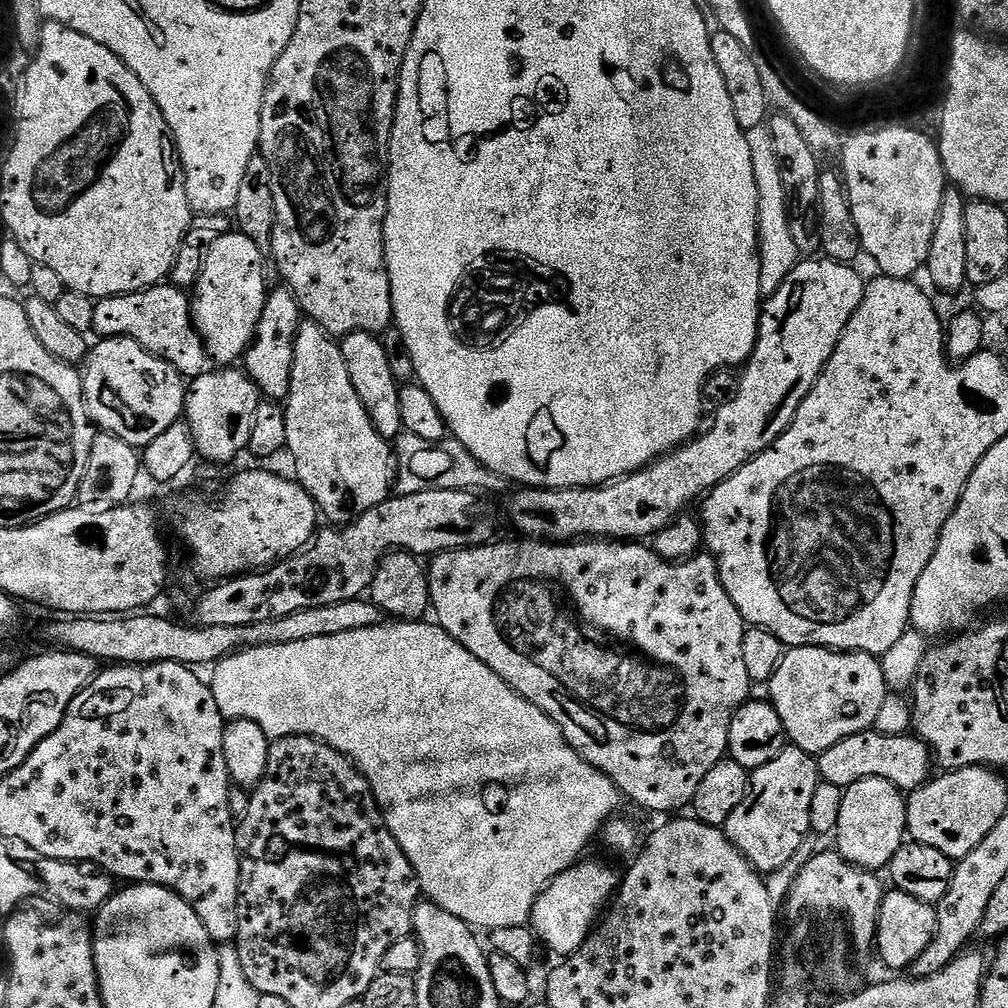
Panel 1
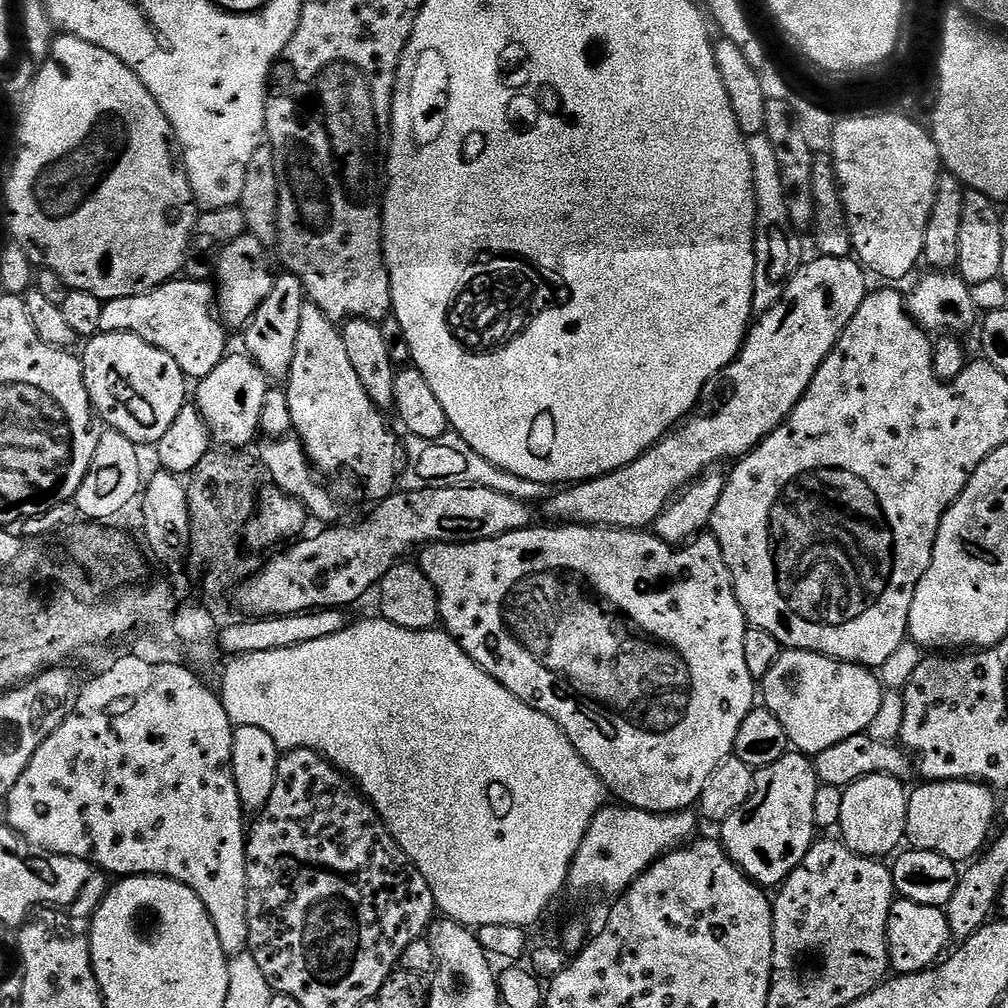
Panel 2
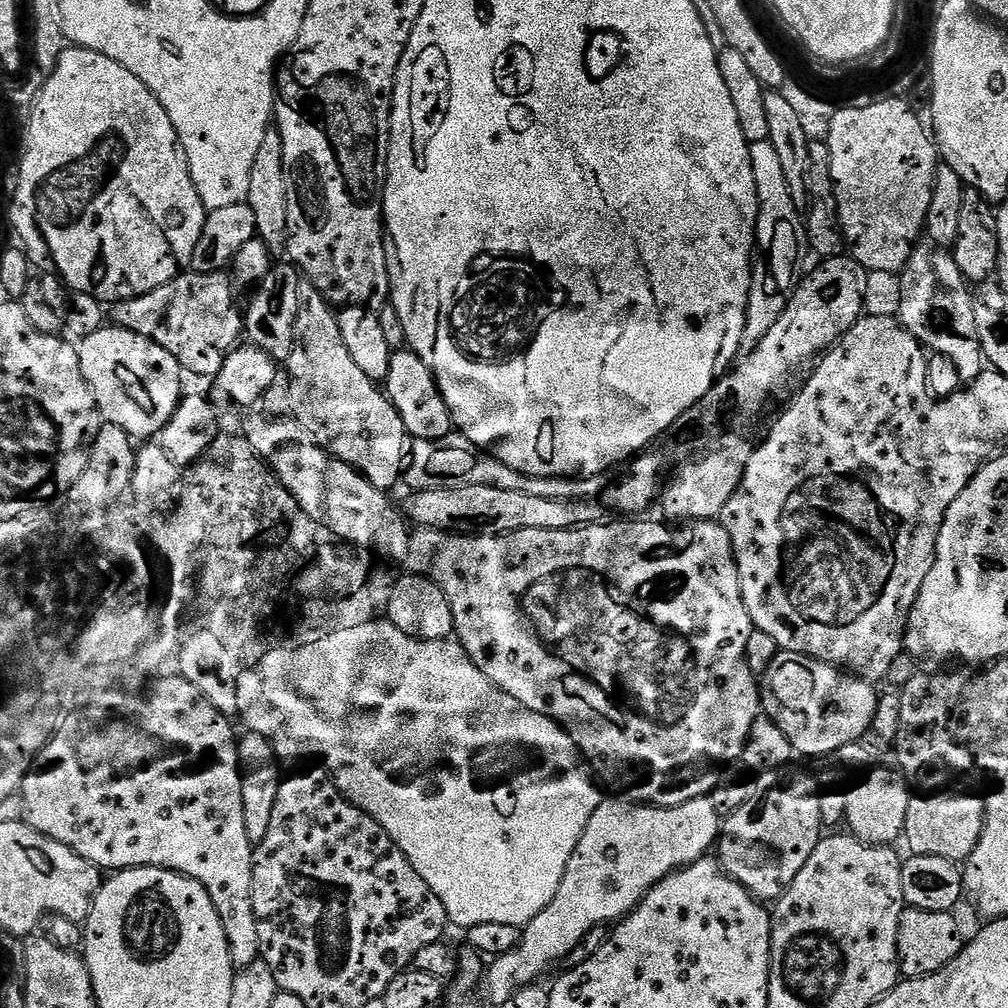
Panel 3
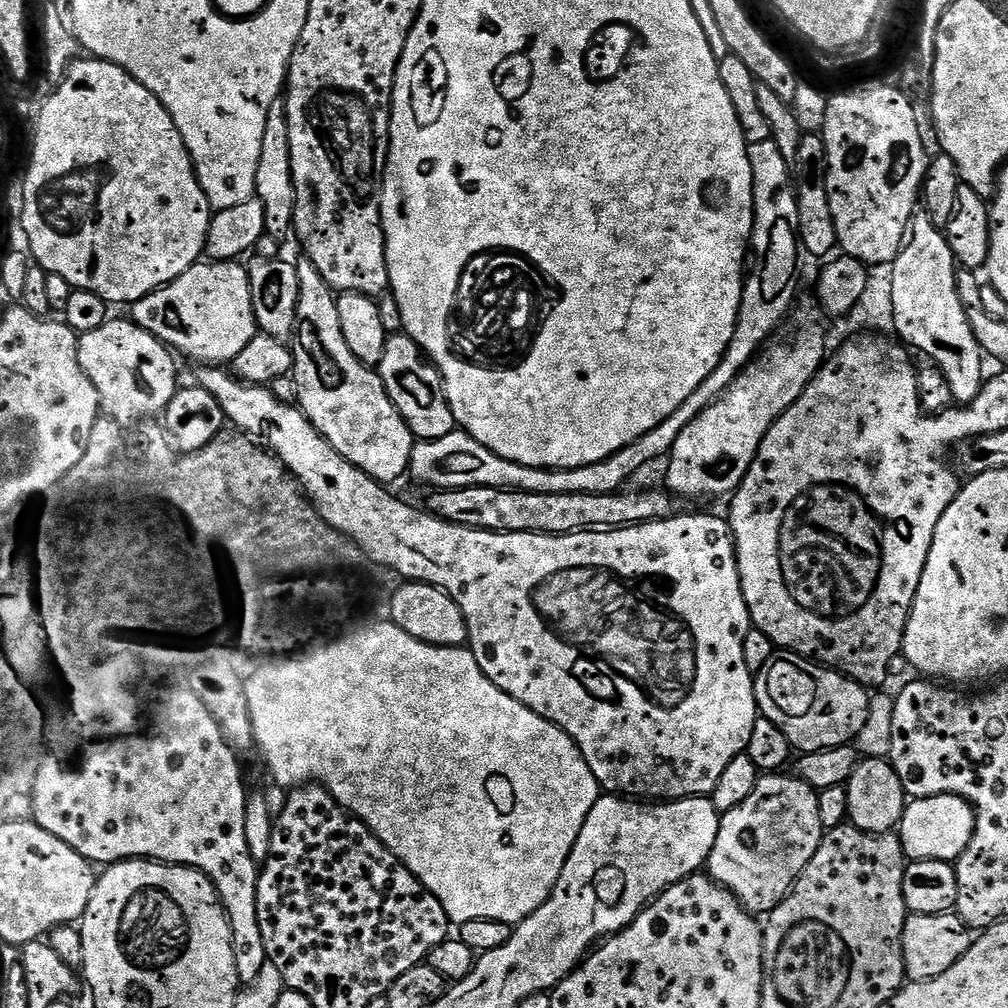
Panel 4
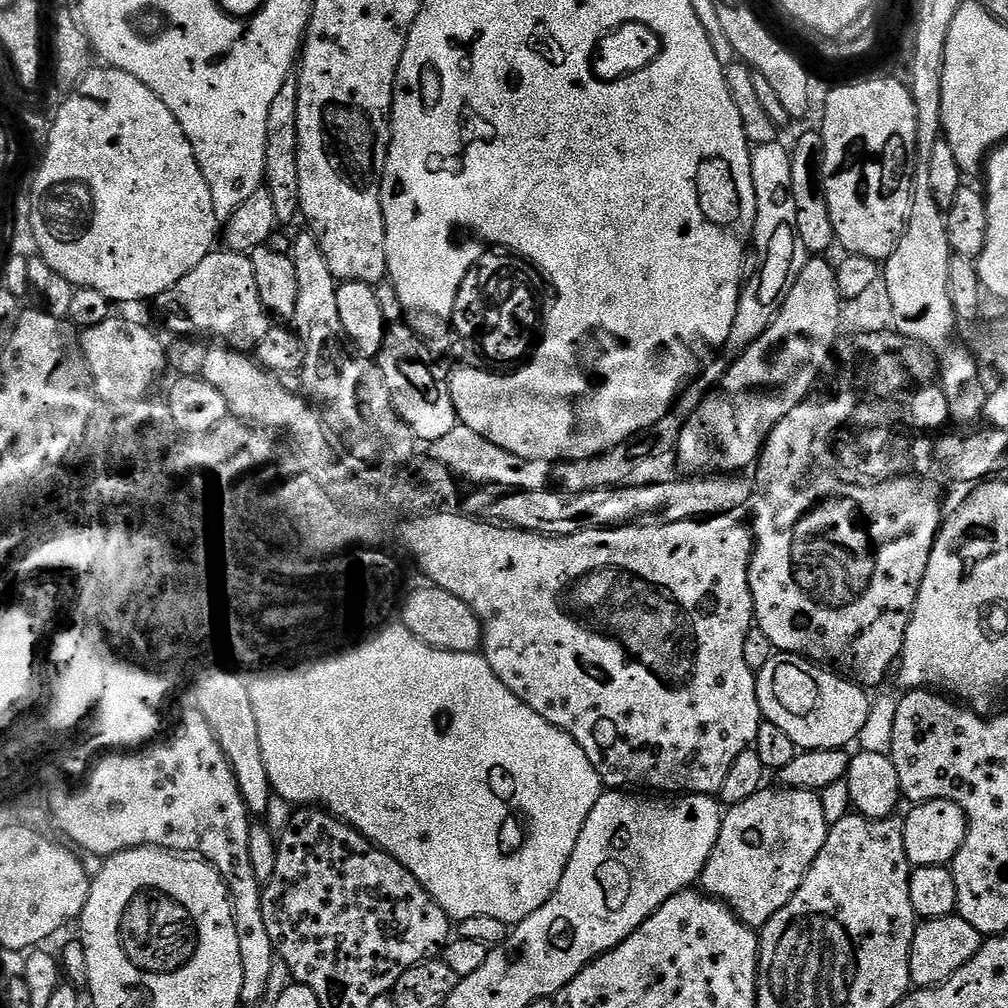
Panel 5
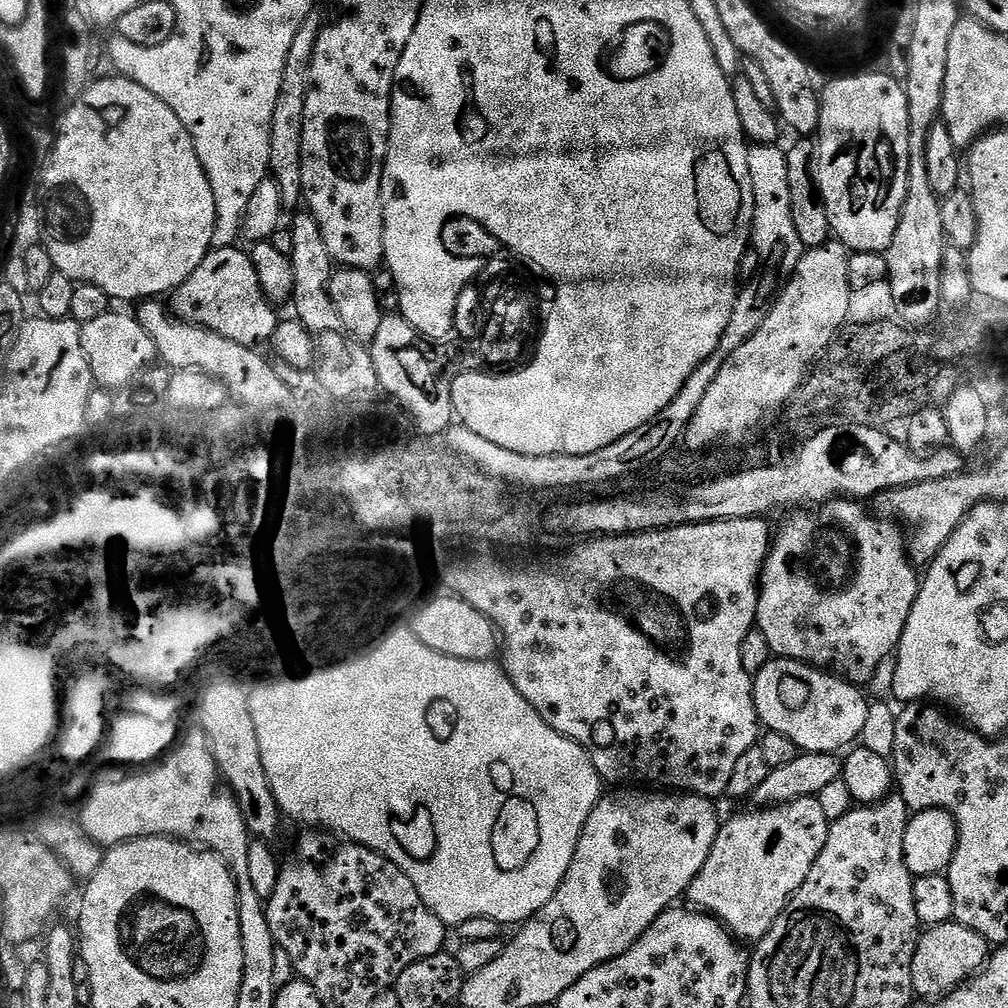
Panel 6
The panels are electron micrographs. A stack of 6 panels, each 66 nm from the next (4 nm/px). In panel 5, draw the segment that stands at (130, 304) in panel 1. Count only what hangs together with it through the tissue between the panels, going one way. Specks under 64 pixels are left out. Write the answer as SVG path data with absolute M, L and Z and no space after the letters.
M213 250L209 252L186 278L182 278L170 290L157 296L154 301L156 312L160 320L176 332L180 338L211 338L216 342L223 342L236 350L252 350L266 338L270 327L270 314L262 306L262 298L258 294L258 282L254 282L254 266L251 259L242 252L229 252L227 250Z

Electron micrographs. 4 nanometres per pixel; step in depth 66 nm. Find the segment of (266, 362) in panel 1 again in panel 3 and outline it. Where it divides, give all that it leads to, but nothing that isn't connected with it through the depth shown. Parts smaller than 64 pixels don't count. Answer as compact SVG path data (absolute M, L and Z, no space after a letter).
M273 263L260 281L256 292L249 302L248 308L243 313L244 330L251 347L261 348L263 352L271 354L272 359L277 362L287 361L292 353L292 347L296 341L296 319L300 313L300 285L302 283L302 273L299 268L291 263Z

